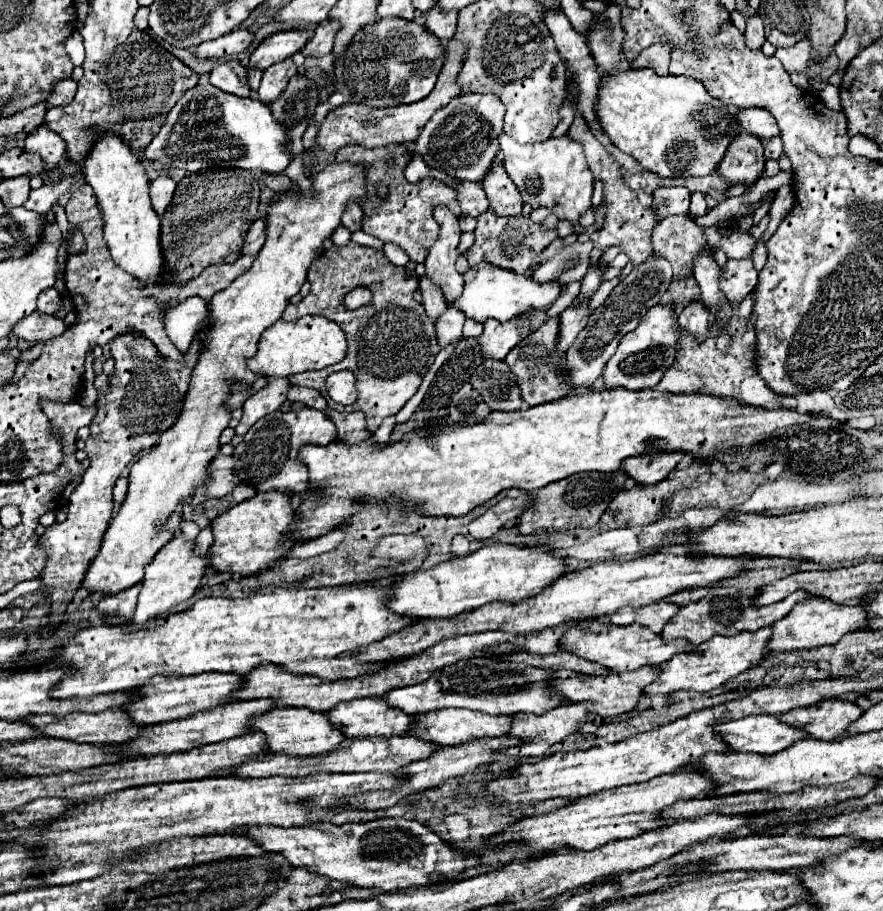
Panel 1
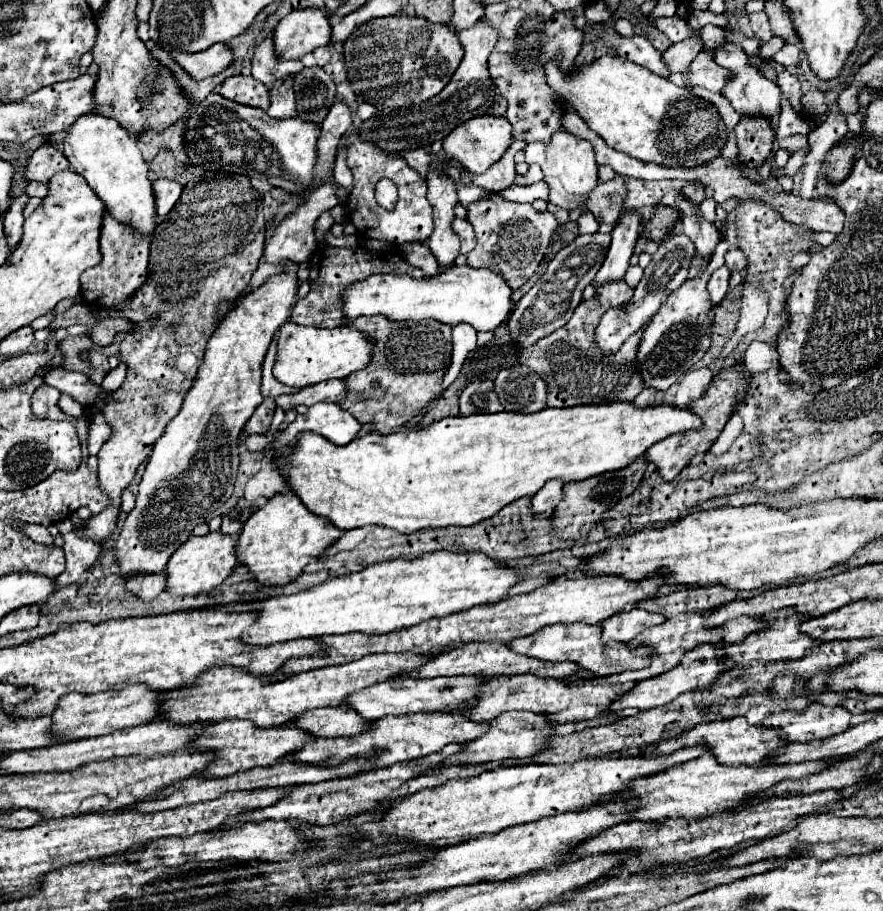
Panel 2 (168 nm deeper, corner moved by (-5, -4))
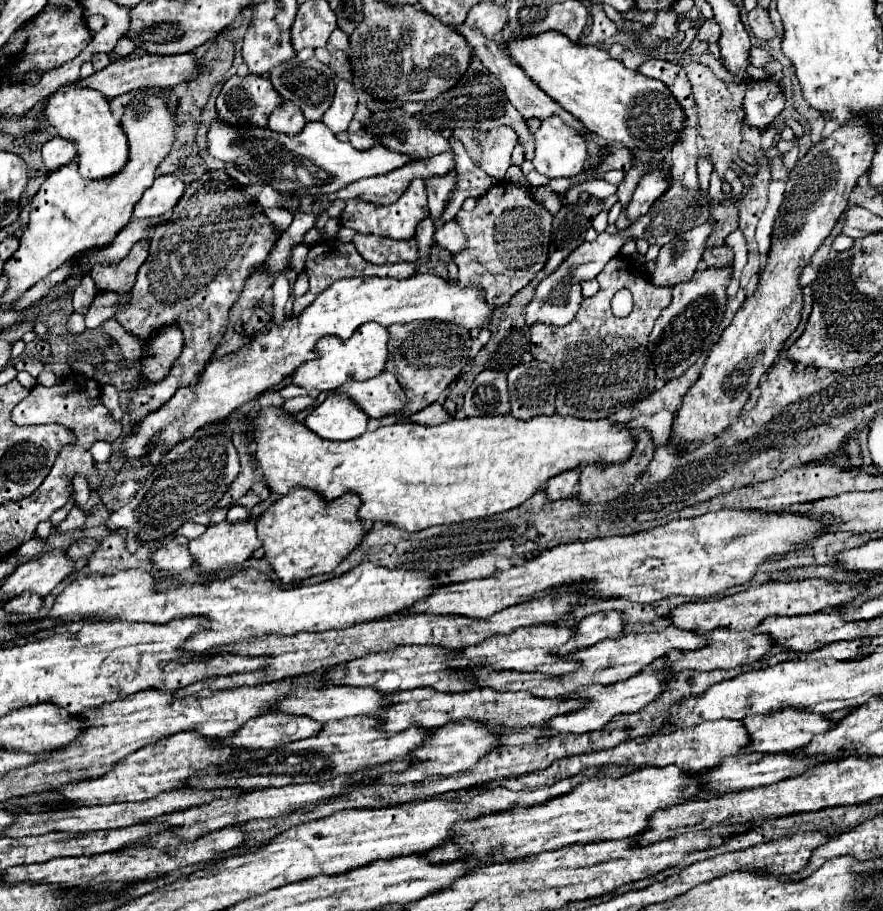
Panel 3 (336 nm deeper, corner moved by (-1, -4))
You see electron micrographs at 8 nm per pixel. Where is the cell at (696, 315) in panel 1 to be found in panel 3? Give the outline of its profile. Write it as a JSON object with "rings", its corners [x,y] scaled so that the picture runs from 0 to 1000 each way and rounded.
{"rings":[[[819,268],[819,270],[814,270],[814,272],[798,274],[796,285],[801,288],[801,292],[810,292],[810,294],[823,292],[823,290],[828,288],[828,274],[826,274],[821,268]]]}

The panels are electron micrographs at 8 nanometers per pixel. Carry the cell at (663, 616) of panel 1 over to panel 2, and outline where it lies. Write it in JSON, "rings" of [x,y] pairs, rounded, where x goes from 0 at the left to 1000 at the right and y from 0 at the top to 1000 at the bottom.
{"rings":[[[717,667],[712,672],[701,672],[690,681],[683,681],[683,703],[701,703],[715,705],[719,698],[730,694],[737,687],[751,685],[755,678],[751,674],[740,674],[726,667]]]}

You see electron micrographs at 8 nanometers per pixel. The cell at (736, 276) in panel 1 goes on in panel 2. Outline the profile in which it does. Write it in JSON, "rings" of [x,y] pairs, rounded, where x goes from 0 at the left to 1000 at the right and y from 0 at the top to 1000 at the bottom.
{"rings":[[[828,270],[826,277],[821,279],[821,292],[828,296],[828,299],[839,299],[846,294],[846,281],[841,274],[837,274],[835,270]]]}

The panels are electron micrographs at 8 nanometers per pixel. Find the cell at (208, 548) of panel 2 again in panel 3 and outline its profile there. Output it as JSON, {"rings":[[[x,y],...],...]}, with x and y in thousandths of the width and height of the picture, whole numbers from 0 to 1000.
{"rings":[[[255,571],[248,575],[237,575],[230,588],[214,595],[214,604],[221,610],[221,617],[230,628],[243,628],[253,621],[262,621],[262,623],[271,621],[277,615],[282,615],[291,602],[296,602],[296,593],[291,591],[289,571],[275,571],[275,573]]]}

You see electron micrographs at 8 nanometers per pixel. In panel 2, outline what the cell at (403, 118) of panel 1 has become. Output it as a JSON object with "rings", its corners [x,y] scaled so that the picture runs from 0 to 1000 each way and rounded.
{"rings":[[[540,24],[531,33],[520,35],[520,46],[527,55],[527,61],[515,77],[511,90],[488,110],[479,114],[470,114],[463,119],[436,119],[429,121],[422,130],[411,134],[411,154],[422,154],[434,165],[470,165],[470,162],[484,162],[504,151],[513,141],[524,136],[527,132],[536,127],[572,127],[574,110],[565,103],[565,99],[558,94],[554,81],[552,81],[552,64],[563,46],[563,35],[552,29],[549,24]]]}

